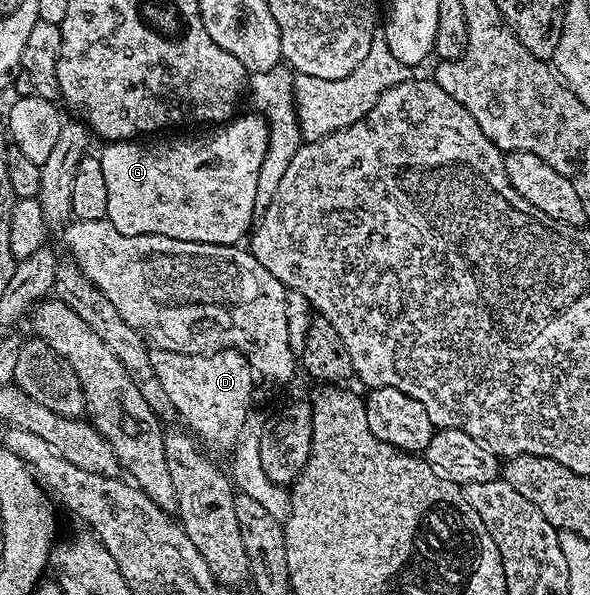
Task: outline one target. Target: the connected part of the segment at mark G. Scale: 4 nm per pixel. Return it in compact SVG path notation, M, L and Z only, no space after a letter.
M249 113L250 115L237 114L231 121L217 126L216 131L209 139L184 139L181 143L168 143L155 151L152 147L139 147L136 141L123 143L108 143L104 152L99 152L98 158L102 165L102 174L106 176L106 219L111 222L118 232L124 235L154 234L162 237L170 237L178 241L190 241L191 243L219 243L221 245L236 245L241 242L240 238L249 234L254 223L255 216L255 193L257 192L258 173L262 168L263 158L266 157L269 125L261 114Z

